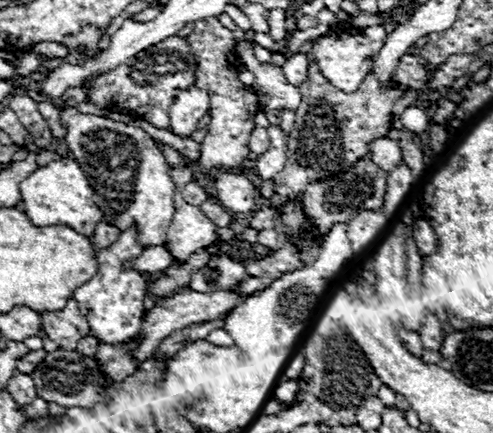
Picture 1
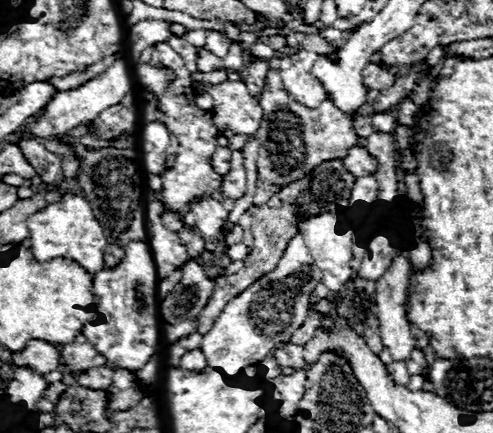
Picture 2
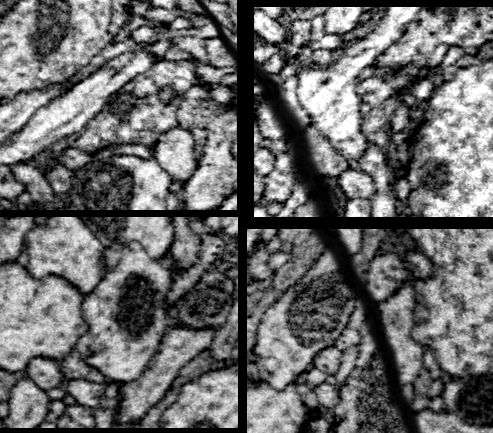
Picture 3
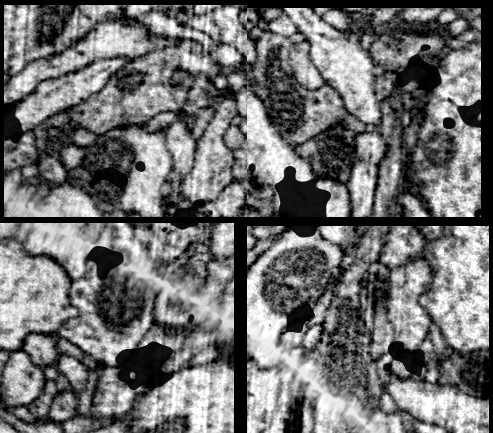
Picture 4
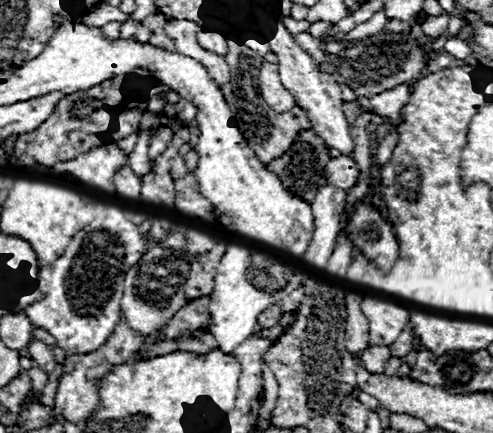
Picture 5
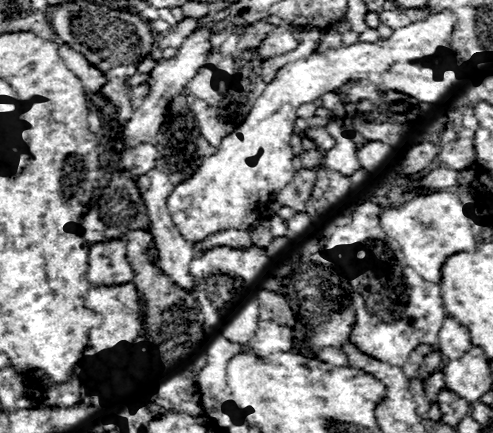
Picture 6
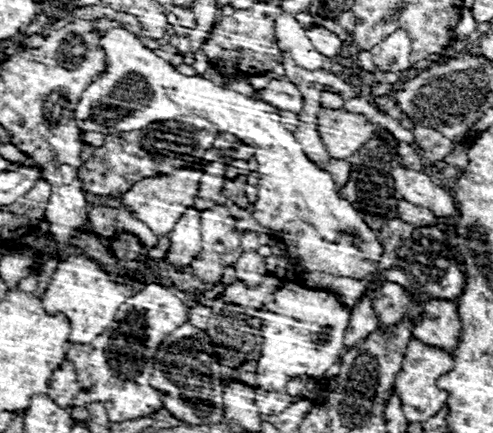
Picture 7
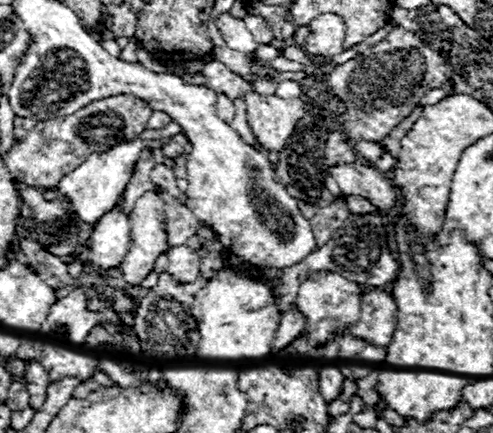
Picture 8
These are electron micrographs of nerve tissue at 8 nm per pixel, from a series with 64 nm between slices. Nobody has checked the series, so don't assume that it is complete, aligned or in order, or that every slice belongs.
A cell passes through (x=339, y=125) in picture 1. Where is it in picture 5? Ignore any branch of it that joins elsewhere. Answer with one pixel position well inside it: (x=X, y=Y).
(x=271, y=133)

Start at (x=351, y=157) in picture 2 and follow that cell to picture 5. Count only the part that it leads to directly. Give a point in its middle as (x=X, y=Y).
(x=342, y=172)

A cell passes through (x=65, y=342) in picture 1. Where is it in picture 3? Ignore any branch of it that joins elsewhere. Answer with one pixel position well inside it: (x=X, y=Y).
(x=73, y=369)

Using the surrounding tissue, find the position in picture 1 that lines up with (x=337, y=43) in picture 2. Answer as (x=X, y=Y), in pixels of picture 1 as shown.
(x=377, y=33)

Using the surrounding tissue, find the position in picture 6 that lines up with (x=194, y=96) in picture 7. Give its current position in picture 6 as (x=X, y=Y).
(x=364, y=61)

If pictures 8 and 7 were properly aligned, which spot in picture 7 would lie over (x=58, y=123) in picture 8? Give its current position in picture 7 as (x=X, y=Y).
(x=125, y=137)

